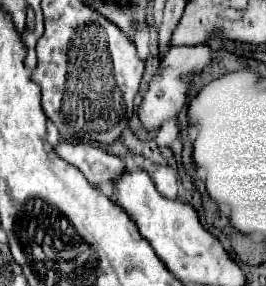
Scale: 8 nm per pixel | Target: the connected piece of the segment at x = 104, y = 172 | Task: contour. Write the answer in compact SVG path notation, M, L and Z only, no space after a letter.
M61 142L61 144L57 144L55 152L65 162L79 168L83 172L83 176L95 186L105 184L105 182L115 182L125 172L125 162L119 156L105 152L103 148L99 148L95 144Z

